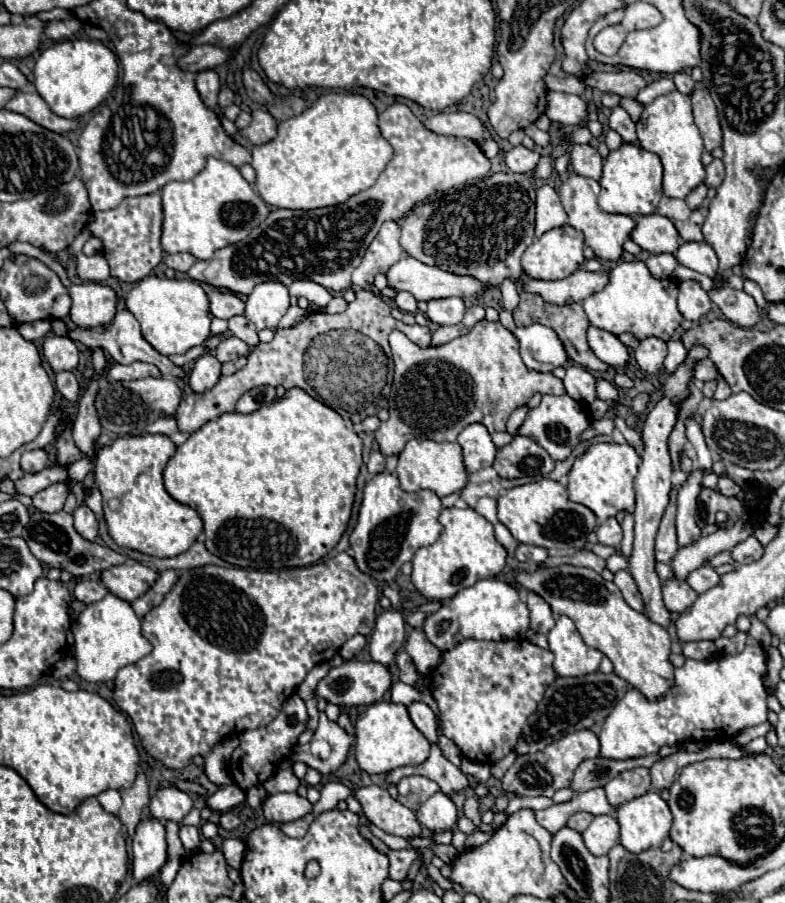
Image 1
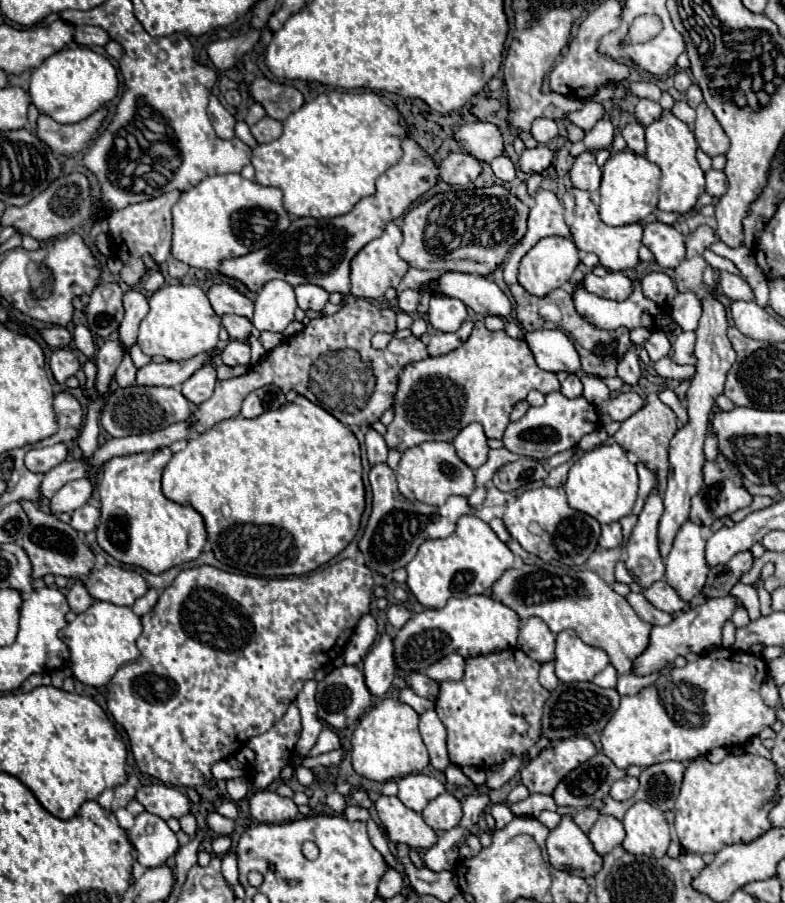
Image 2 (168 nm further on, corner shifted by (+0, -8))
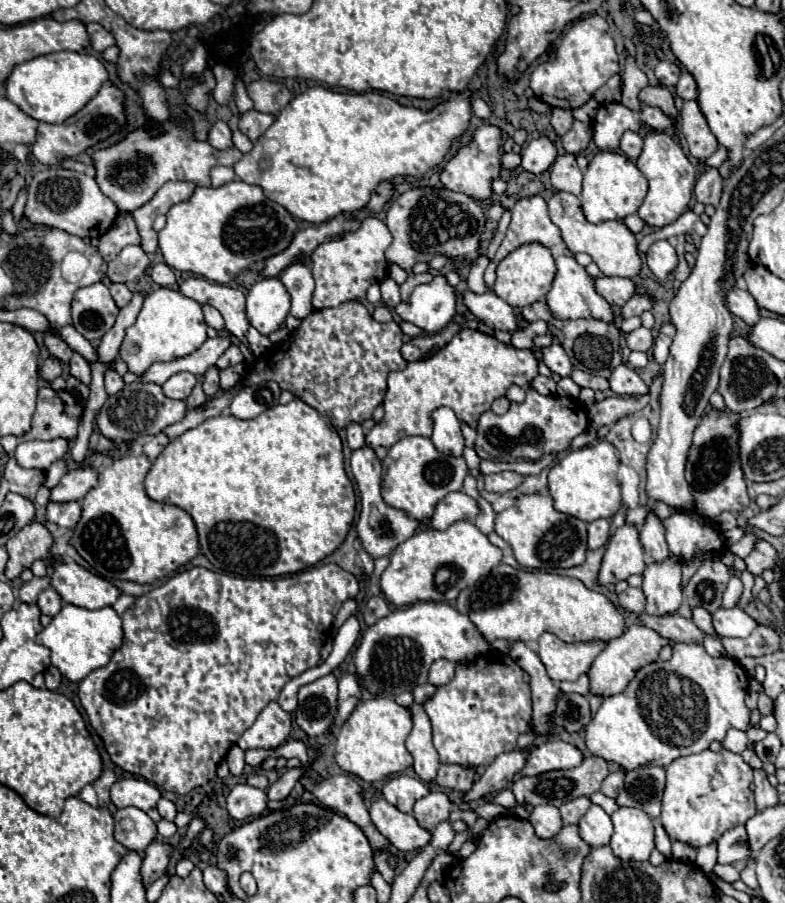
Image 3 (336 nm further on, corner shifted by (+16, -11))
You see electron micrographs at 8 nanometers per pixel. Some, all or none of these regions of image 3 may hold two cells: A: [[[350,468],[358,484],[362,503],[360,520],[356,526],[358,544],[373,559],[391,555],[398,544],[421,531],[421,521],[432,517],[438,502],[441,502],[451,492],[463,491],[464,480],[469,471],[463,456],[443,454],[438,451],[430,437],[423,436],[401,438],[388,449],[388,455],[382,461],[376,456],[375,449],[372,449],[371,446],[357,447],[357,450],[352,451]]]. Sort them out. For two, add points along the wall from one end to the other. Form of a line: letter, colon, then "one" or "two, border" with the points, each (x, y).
A: two, border (381, 461), (381, 497), (389, 505), (420, 521)

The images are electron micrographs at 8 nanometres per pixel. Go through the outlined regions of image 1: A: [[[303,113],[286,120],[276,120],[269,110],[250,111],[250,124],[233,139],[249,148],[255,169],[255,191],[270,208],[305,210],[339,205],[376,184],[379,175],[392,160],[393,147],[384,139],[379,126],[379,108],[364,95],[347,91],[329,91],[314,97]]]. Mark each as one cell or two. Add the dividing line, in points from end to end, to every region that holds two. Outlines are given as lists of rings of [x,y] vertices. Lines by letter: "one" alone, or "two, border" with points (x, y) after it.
A: two, border (279, 120), (276, 125), (276, 134), (271, 139), (249, 148)

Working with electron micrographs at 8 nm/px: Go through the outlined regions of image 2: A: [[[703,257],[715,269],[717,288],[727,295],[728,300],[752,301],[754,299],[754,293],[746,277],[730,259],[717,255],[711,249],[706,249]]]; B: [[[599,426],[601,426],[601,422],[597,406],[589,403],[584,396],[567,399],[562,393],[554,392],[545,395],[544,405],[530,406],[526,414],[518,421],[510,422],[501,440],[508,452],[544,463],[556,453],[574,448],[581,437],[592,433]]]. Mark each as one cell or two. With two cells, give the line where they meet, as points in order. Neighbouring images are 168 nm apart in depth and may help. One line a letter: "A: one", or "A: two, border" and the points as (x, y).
A: two, border (715, 270), (728, 270), (745, 280)
B: one

